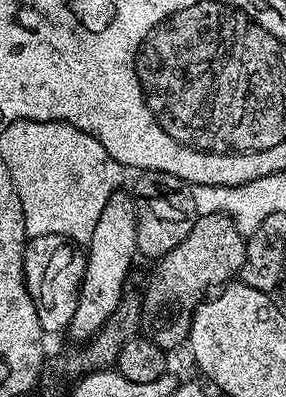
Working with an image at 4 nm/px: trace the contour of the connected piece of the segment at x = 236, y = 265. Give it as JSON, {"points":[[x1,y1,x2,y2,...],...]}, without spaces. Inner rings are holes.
{"points":[[223,212,198,216,185,242,159,257,147,289,142,289,141,328,147,339,165,350,182,345,191,329,191,319,208,293,238,277,245,262,246,245,235,223]]}

